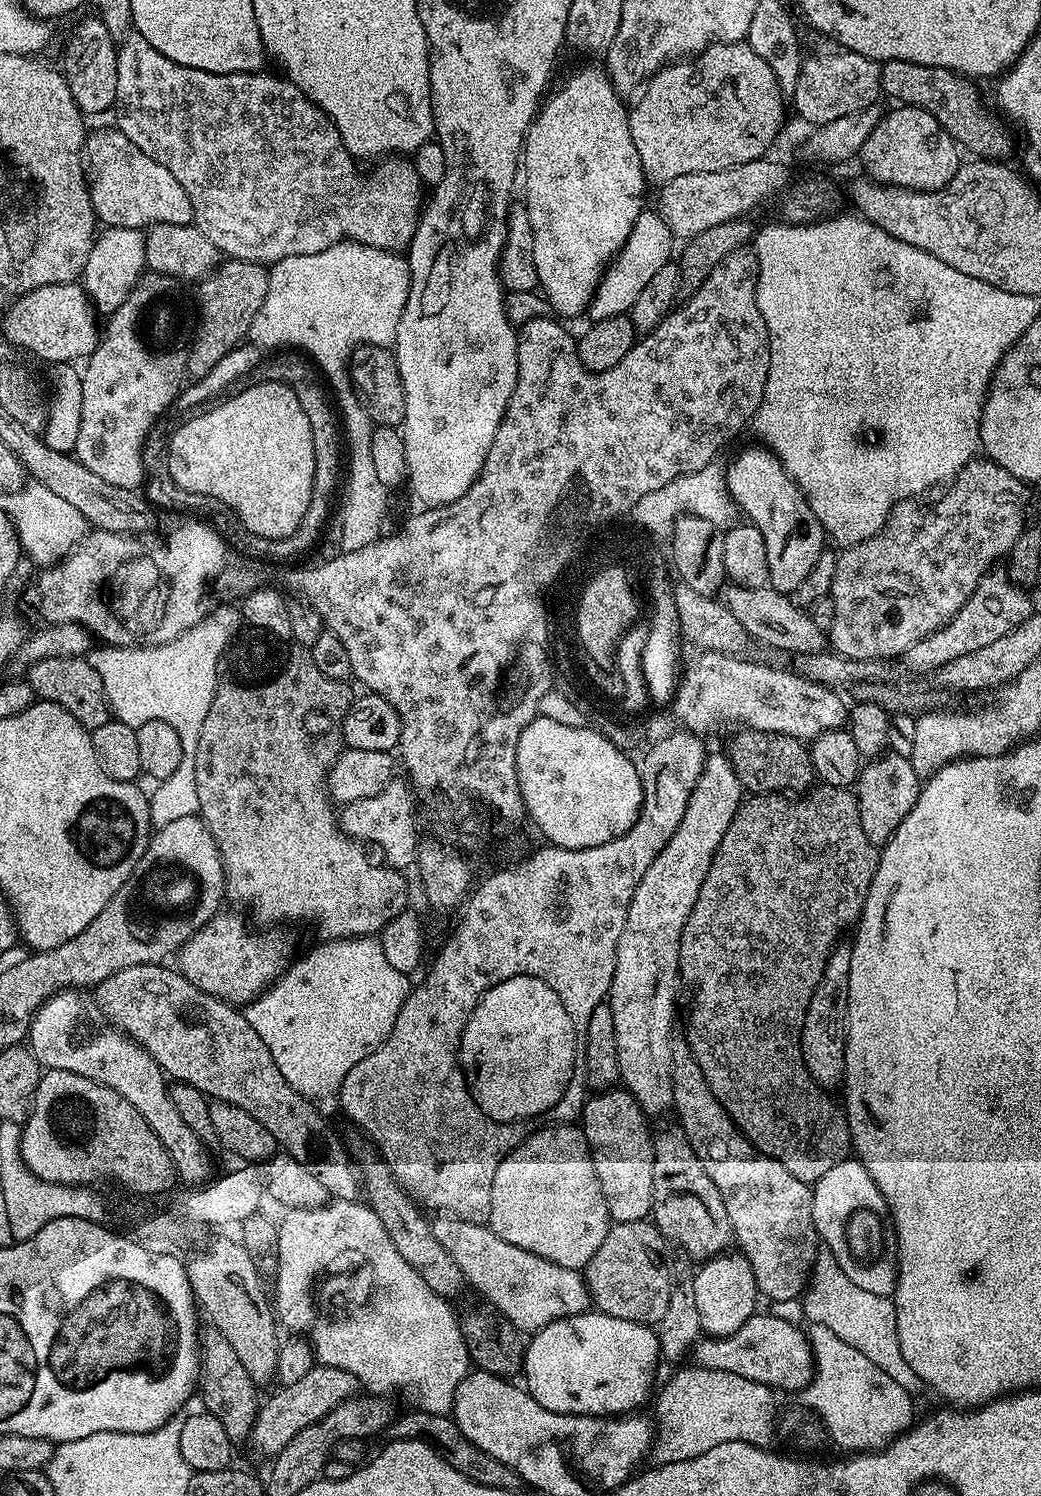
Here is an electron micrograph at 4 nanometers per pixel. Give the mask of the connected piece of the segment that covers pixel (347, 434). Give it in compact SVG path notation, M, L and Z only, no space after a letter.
M347 391L340 396L340 408L338 404L338 412L342 417L342 436L346 441L346 480L348 476L348 489L344 492L344 505L340 508L340 544L344 552L354 552L380 539L380 527L388 512L390 492L378 479L378 473L374 470L374 457L370 455L373 422L359 395L355 391Z

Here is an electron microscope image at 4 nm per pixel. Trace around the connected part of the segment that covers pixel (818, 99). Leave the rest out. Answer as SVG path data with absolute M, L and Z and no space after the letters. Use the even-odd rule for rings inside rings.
M835 51L824 52L821 56L809 55L803 61L797 85L790 95L791 107L793 104L797 114L806 123L812 124L808 126L834 122L834 118L846 118L846 114L858 114L858 110L873 107L876 99L881 99L881 65L857 52Z

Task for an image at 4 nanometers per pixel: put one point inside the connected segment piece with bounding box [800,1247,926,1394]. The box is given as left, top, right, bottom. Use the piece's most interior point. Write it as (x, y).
(868, 1322)

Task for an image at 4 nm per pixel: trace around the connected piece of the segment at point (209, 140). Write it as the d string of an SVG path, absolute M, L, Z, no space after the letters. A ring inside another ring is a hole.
M133 30L129 32L128 37L119 41L118 51L116 53L116 61L118 62L118 94L116 95L118 101L118 109L120 108L120 124L118 124L119 131L126 134L126 138L130 138L130 142L134 142L134 146L138 146L138 150L142 150L146 154L150 154L150 158L154 158L158 162L162 162L162 166L166 166L166 170L170 170L170 174L174 174L174 178L178 178L178 182L182 182L182 186L186 190L186 194L190 198L192 206L192 216L196 227L202 230L202 234L206 234L206 238L210 238L210 242L214 242L214 246L218 246L218 250L225 257L233 260L249 260L255 264L262 264L271 266L277 260L281 260L283 256L301 256L302 254L318 254L322 250L326 250L335 244L342 244L345 242L355 242L357 244L365 244L371 248L385 248L388 252L400 252L407 249L408 243L414 238L414 230L418 226L420 217L422 215L422 205L426 200L425 185L421 183L420 175L416 172L416 165L408 158L384 158L379 161L380 164L373 170L369 176L360 177L360 172L356 169L357 161L354 159L348 147L344 145L344 140L338 134L338 130L332 125L332 119L321 110L314 101L309 100L298 86L294 86L292 81L287 78L281 78L279 75L267 76L267 71L261 70L259 72L235 72L234 74L214 74L206 70L194 70L190 66L182 66L178 62L172 62L170 58L166 58L166 54L160 54L158 50L154 50L154 46L150 46L150 42L146 42L146 38L142 38L140 33Z

